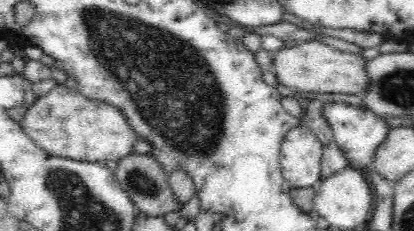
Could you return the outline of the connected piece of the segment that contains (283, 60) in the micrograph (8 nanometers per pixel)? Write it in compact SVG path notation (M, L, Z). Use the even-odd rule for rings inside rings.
M309 40L298 42L294 47L283 47L272 54L271 69L278 85L283 85L296 92L322 93L338 92L341 94L362 93L369 81L362 64L366 61L361 54L346 50L337 50L321 42Z

